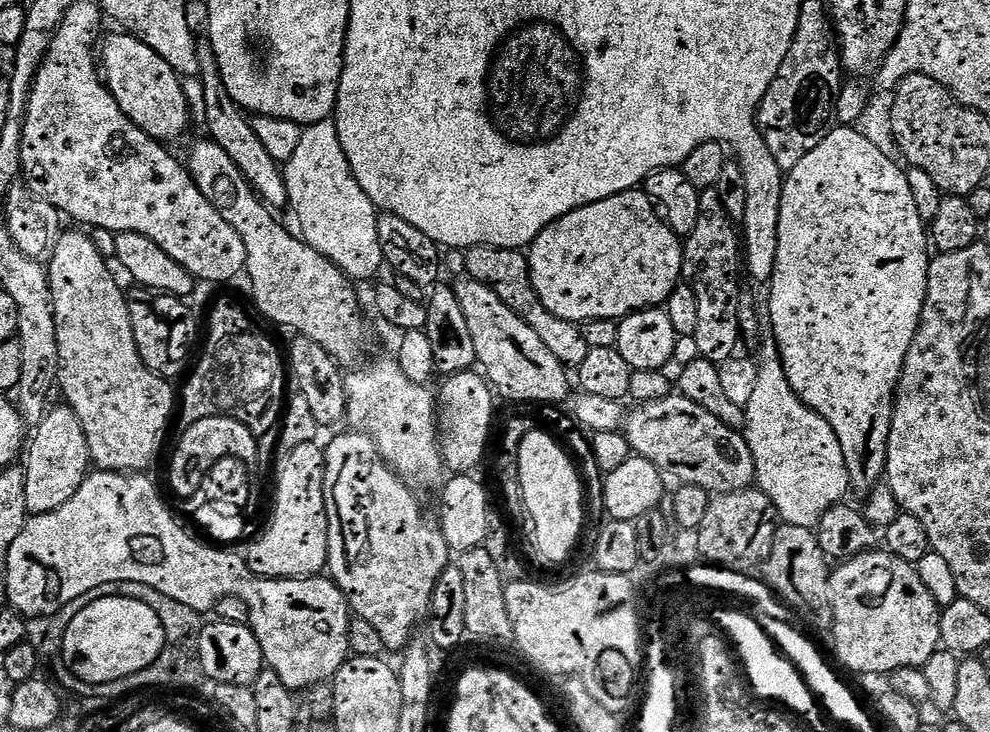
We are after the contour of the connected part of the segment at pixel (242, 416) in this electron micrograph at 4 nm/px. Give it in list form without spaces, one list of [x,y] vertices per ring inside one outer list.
[[[220,300],[213,306],[212,317],[208,320],[208,341],[204,344],[204,353],[196,369],[195,364],[191,369],[192,377],[184,388],[184,396],[182,392],[182,407],[178,412],[181,425],[187,426],[195,420],[211,416],[229,416],[245,424],[253,436],[263,438],[272,427],[275,429],[281,423],[286,411],[286,360],[282,352],[280,356],[279,346],[266,333],[260,332],[259,326],[252,321],[253,313],[249,312],[236,300]]]

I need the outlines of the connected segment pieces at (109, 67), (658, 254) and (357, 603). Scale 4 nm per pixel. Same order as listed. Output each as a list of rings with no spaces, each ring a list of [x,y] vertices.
[[[131,34],[112,36],[104,44],[104,60],[102,56],[102,76],[106,86],[112,91],[112,96],[118,106],[132,121],[152,139],[169,142],[175,136],[180,136],[188,128],[188,96],[184,93],[181,77],[177,76],[170,62],[163,60],[150,46],[143,44]]]
[[[647,191],[623,192],[574,210],[558,218],[550,226],[546,226],[542,234],[538,234],[526,255],[534,290],[538,298],[542,298],[542,306],[546,306],[550,314],[569,320],[571,324],[583,326],[591,320],[619,322],[633,312],[655,308],[668,301],[670,294],[681,283],[680,271],[684,268],[684,252],[680,249],[682,240],[672,231],[668,221],[654,204],[652,209],[651,203],[653,201]]]
[[[355,430],[345,431],[345,436],[336,436],[324,448],[326,458],[326,478],[324,479],[324,497],[326,498],[326,514],[328,518],[328,567],[331,579],[344,591],[344,596],[348,600],[348,607],[359,619],[370,622],[373,631],[382,634],[385,649],[403,650],[407,648],[413,639],[412,627],[420,620],[420,615],[429,611],[432,603],[432,595],[436,589],[436,583],[440,581],[440,576],[448,567],[452,560],[452,551],[446,542],[444,533],[439,527],[431,528],[424,514],[424,508],[417,496],[412,492],[411,485],[404,480],[385,460],[382,452],[377,448],[376,443],[369,436],[363,436],[361,432]]]

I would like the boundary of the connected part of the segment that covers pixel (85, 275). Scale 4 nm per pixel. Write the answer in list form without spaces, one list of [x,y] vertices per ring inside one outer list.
[[[65,231],[55,241],[46,264],[52,309],[58,330],[58,358],[60,359],[59,391],[64,391],[67,407],[82,422],[86,434],[88,454],[97,469],[106,472],[140,474],[156,460],[164,448],[164,435],[168,423],[174,420],[178,396],[172,393],[167,379],[151,372],[142,362],[138,346],[134,342],[132,319],[128,309],[129,297],[124,296],[118,281],[112,277],[108,264],[96,244],[80,232]]]

